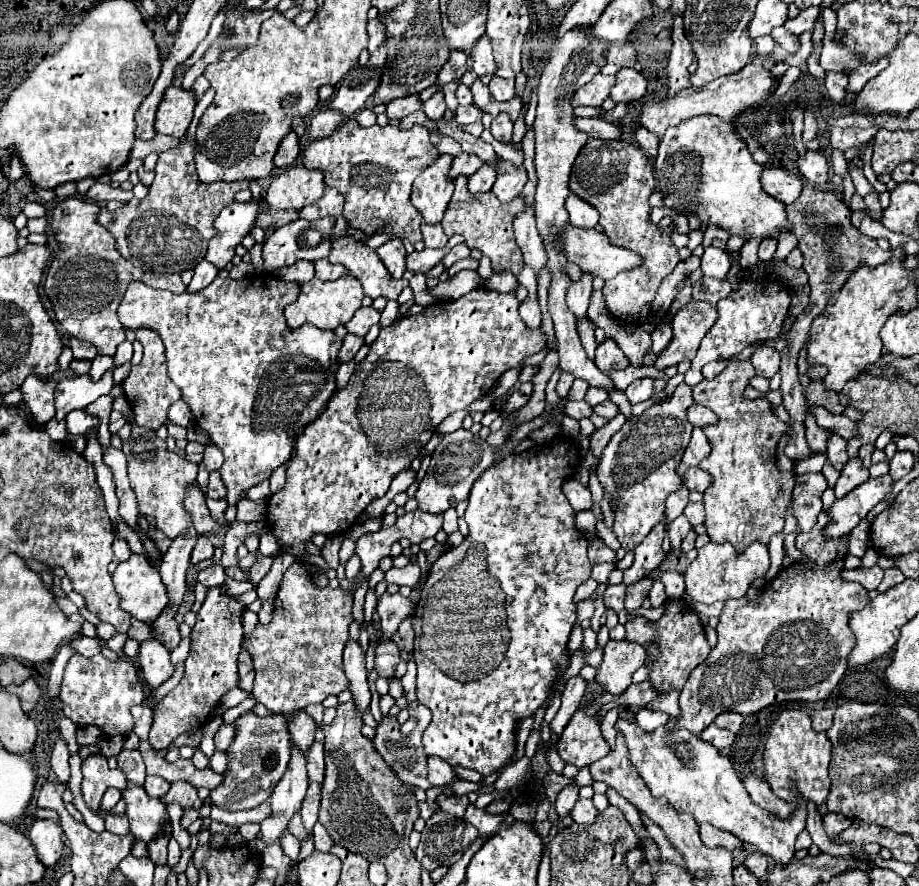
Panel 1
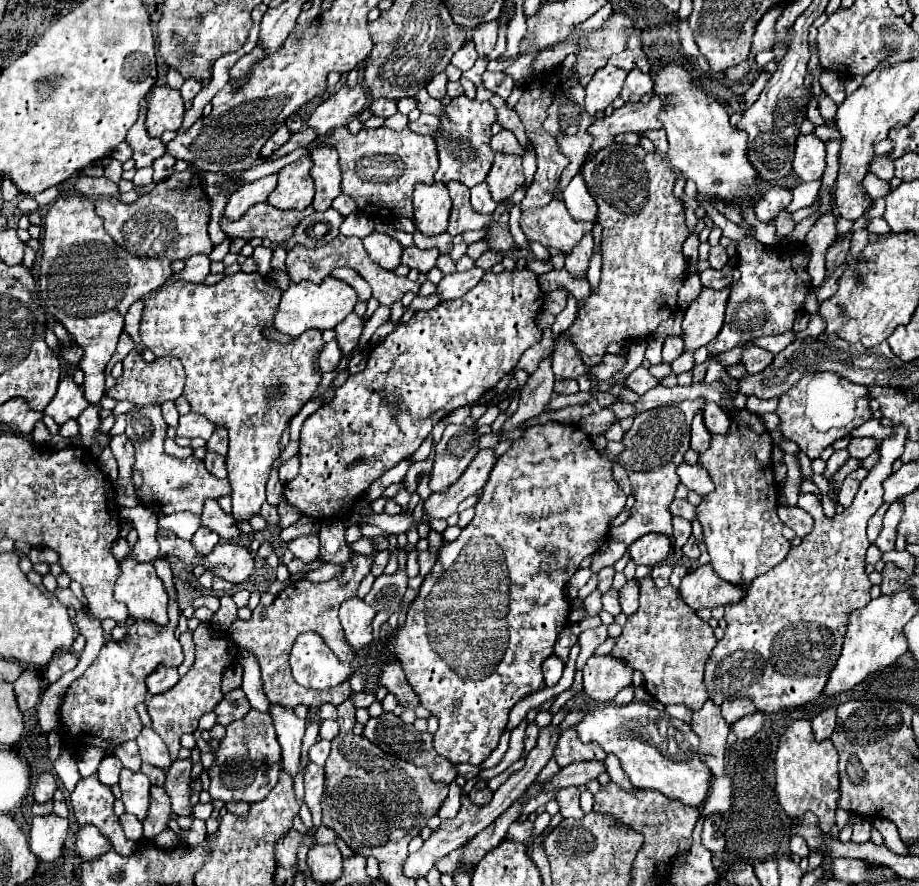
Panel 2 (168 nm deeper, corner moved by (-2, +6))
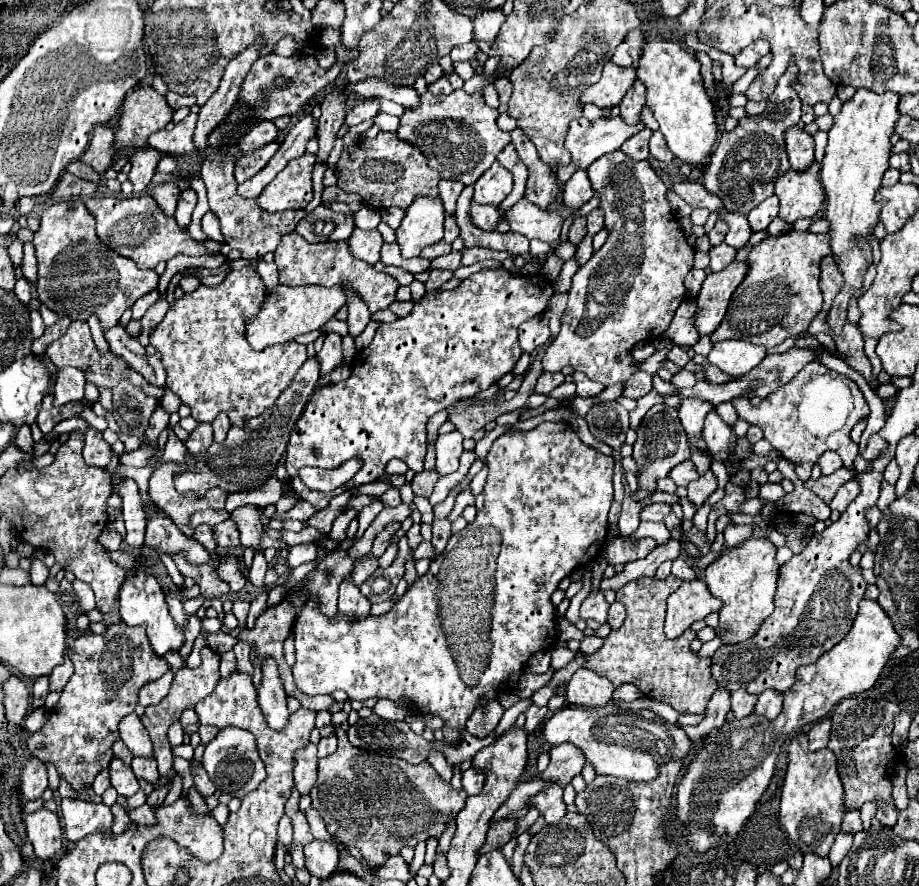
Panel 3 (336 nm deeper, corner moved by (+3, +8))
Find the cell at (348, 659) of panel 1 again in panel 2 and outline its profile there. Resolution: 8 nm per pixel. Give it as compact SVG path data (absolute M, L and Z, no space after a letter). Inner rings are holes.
M351 598L349 602L341 604L339 620L345 632L345 640L357 654L361 654L373 640L371 636L373 616L375 616L375 610L359 598Z

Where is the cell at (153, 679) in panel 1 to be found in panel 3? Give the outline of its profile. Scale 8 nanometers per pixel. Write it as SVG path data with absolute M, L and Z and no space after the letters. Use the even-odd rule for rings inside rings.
M166 672L162 678L154 680L152 684L146 684L142 690L140 690L140 704L142 706L154 706L154 704L160 704L164 700L164 696L168 694L168 688L172 684L172 676L174 672Z

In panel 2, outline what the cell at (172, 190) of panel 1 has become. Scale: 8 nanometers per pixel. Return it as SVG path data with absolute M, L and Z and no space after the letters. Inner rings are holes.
M189 164L187 170L171 174L167 180L159 182L153 192L139 196L133 204L123 204L117 198L95 200L95 210L105 222L109 236L133 256L143 260L149 258L169 258L187 260L195 254L211 254L213 244L207 232L211 200L201 182L201 170Z

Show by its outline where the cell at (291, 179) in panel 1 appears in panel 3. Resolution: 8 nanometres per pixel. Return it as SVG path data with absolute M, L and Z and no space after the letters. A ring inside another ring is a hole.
M304 154L286 164L286 168L262 190L256 198L258 206L266 212L282 212L282 210L298 210L304 208L312 198L312 168L316 156Z

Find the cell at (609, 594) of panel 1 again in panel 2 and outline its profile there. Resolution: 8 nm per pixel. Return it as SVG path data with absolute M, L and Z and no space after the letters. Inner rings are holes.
M615 588L607 590L607 592L603 594L601 602L603 602L603 610L609 612L609 614L617 616L617 614L621 612L621 606L619 606L619 590L615 590Z

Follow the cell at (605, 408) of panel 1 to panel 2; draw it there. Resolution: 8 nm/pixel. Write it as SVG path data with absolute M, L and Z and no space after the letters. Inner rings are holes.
M613 402L611 406L609 406L609 410L621 420L621 418L627 418L627 416L635 416L635 408L631 406L631 404L627 404L627 402Z

